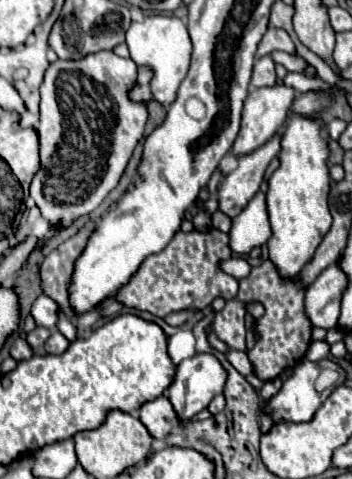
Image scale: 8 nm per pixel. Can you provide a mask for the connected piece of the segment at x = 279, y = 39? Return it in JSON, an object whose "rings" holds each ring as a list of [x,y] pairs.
{"rings":[[[268,28],[266,30],[266,36],[258,44],[256,60],[260,60],[262,56],[270,56],[274,50],[282,50],[282,52],[288,52],[292,56],[298,54],[294,40],[290,38],[290,34],[284,28]]]}

